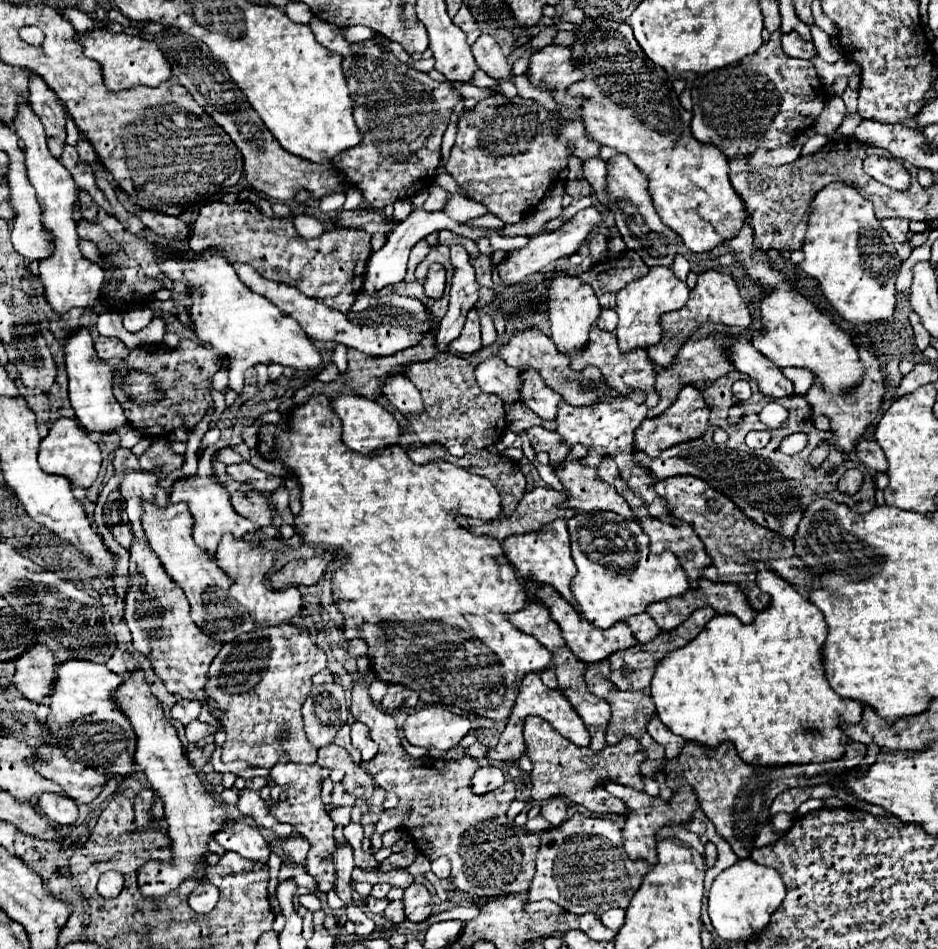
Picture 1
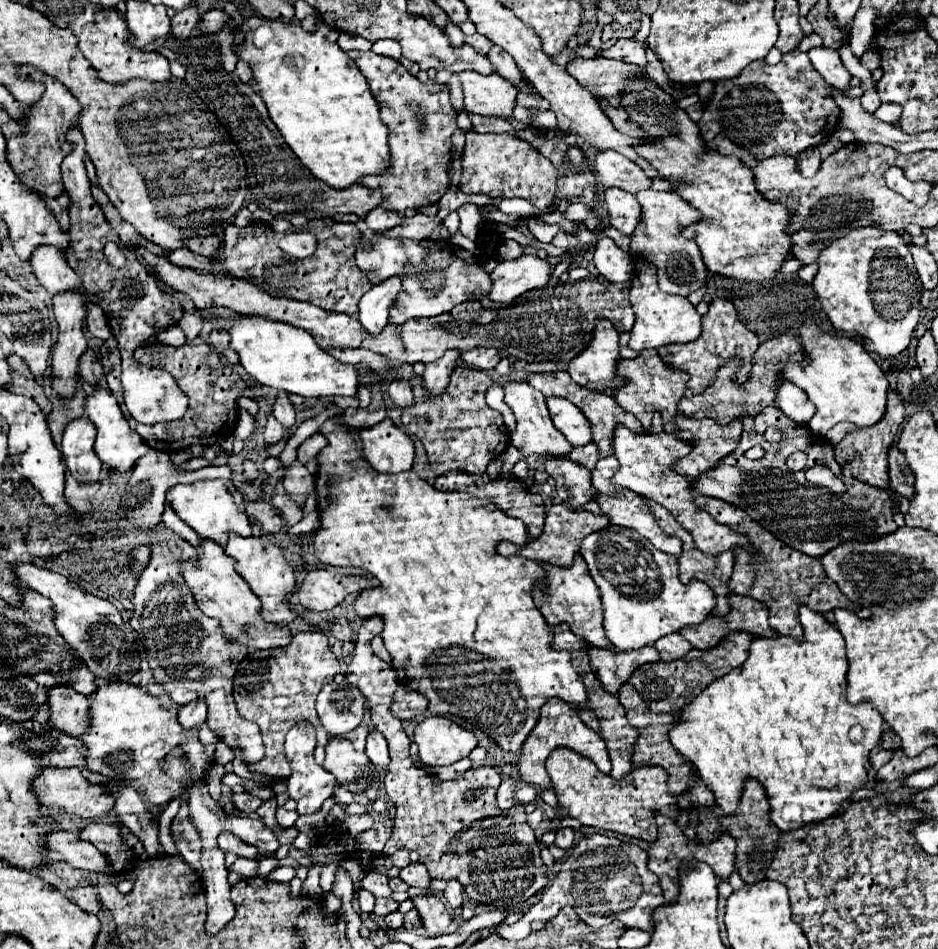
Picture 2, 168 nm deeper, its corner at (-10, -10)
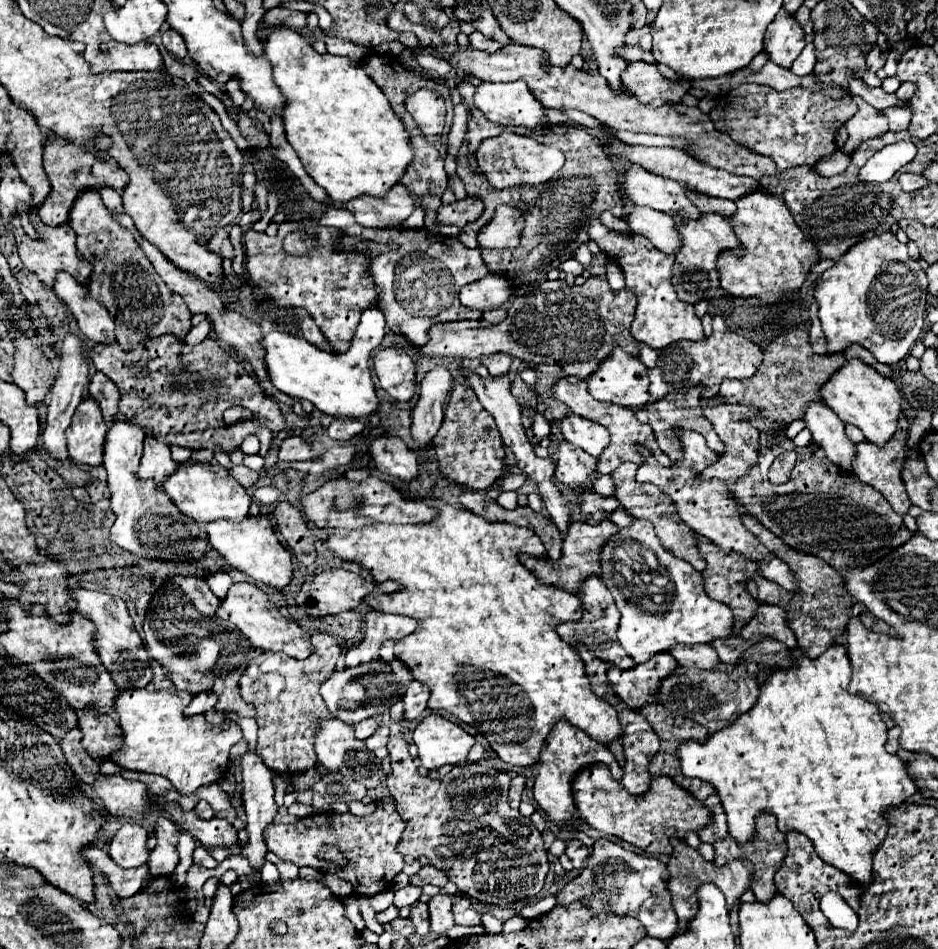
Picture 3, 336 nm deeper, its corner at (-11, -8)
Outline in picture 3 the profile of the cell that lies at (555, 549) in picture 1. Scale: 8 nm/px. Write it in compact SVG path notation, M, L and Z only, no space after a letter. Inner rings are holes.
M591 577L591 579L585 579L581 585L579 585L579 591L577 591L577 597L581 599L581 619L579 621L567 621L567 623L561 623L555 627L555 631L561 635L561 639L569 645L575 647L575 643L583 643L587 645L589 651L595 653L595 657L603 659L603 661L611 661L615 663L617 667L621 669L631 669L635 663L629 659L629 655L623 651L623 647L619 645L617 641L617 625L619 625L619 611L615 607L615 601L613 601L613 595L611 591L605 587L605 583L599 579L599 577Z

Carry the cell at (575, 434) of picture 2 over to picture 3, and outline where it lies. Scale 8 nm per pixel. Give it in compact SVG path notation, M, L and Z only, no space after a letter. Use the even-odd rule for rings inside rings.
M571 413L559 421L563 437L573 443L575 447L581 447L593 457L599 457L601 451L609 445L609 431L601 427L599 423L593 423L589 419L581 419L579 415Z

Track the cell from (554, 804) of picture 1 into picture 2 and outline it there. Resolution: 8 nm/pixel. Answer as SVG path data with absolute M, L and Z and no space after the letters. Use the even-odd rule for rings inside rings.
M560 829L556 833L556 847L564 849L564 851L570 851L574 847L574 839L576 839L576 835L574 835L572 829Z

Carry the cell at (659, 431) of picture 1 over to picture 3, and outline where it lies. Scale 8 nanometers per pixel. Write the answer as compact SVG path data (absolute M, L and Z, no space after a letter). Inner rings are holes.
M728 403L703 408L704 416L711 422L713 429L725 443L725 451L719 453L717 461L713 465L705 467L705 471L701 471L703 479L721 479L721 481L733 483L739 477L743 477L749 471L749 467L757 461L759 431L755 427L751 427L748 422L748 419L755 415L756 412L757 409L753 407Z

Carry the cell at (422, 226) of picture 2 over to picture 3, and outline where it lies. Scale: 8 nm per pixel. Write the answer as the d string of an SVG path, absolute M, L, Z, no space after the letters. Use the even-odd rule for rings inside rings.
M465 197L463 201L455 201L451 205L443 205L437 211L437 225L457 225L457 227L465 227L467 223L475 221L481 217L484 211L484 204L481 200L473 197Z

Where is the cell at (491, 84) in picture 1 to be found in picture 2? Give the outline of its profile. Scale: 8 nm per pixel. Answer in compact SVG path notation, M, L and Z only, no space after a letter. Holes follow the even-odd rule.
M520 93L518 105L528 107L528 109L538 109L538 111L550 111L550 103L548 103L544 97L540 97L540 95L526 95L526 93Z

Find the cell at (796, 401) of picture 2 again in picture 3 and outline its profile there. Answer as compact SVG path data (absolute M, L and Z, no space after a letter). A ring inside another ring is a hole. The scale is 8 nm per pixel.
M821 401L805 405L803 421L813 433L813 443L825 449L827 457L835 465L849 469L855 455L855 445L845 435L845 423Z

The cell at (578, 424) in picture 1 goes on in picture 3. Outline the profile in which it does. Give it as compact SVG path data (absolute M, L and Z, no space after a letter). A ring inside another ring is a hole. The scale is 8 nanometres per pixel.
M677 431L679 439L681 439L681 451L683 451L683 459L679 463L673 463L669 467L663 467L657 463L657 459L653 455L649 455L649 451L645 451L645 447L641 449L641 457L645 459L639 469L637 469L637 475L635 479L641 483L641 481L649 481L653 485L657 485L675 505L677 509L677 515L679 519L689 525L693 531L705 535L711 543L715 543L721 551L725 553L739 553L739 555L745 555L747 559L753 559L757 565L759 565L759 573L769 579L769 581L775 581L779 583L781 587L785 587L787 591L797 591L795 587L795 579L789 571L789 567L779 559L775 557L773 553L769 553L767 547L763 547L755 535L751 531L745 529L743 521L739 519L739 509L737 509L737 501L729 495L727 491L727 485L725 483L717 483L717 481L703 481L699 477L699 473L711 465L715 459L717 459L717 453L711 451L707 445L705 445L705 439L695 433L695 431Z

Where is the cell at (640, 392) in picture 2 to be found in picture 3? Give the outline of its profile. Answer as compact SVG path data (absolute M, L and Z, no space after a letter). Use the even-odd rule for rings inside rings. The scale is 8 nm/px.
M697 385L693 387L691 393L673 393L673 395L667 395L665 399L659 399L659 401L653 401L653 403L647 403L645 407L639 407L635 411L637 419L641 423L647 423L653 427L653 433L655 433L655 439L657 439L657 445L663 453L669 455L671 461L679 461L681 459L681 445L679 445L679 439L675 435L675 427L681 427L681 429L687 429L687 425L691 427L691 431L697 431L701 433L705 439L707 439L707 445L721 453L723 451L723 443L721 439L717 437L715 429L711 427L711 423L701 415L701 391L703 391L703 385Z

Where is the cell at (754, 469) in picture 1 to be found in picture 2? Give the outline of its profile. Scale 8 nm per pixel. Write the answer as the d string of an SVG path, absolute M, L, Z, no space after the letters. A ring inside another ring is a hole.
M776 407L762 409L762 413L756 417L742 417L742 423L744 423L744 437L736 453L732 453L732 457L720 461L716 469L710 469L708 473L704 473L704 477L698 477L694 481L696 497L698 495L716 497L744 509L752 519L760 521L760 525L764 525L764 529L768 529L774 537L810 557L822 557L828 553L828 549L834 549L844 541L866 543L890 535L898 529L892 519L894 513L890 495L882 489L864 485L856 479L846 479L842 475L840 465L834 459L834 447L826 437L816 437L816 433L812 433L804 425L796 425ZM770 425L782 429L784 433L782 445L774 445L764 439L764 431ZM756 443L764 445L766 457L760 461L750 461L744 457L744 453ZM794 451L804 451L808 455L810 465L828 465L834 471L834 475L844 481L846 491L832 493L826 487L808 483L804 477L804 469L796 473L790 471L786 467L786 459Z

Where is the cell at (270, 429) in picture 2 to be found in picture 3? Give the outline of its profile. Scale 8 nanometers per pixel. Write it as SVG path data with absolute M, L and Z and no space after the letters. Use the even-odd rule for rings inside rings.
M295 433L291 437L287 437L281 444L278 458L281 461L305 461L313 458L312 448L304 439Z

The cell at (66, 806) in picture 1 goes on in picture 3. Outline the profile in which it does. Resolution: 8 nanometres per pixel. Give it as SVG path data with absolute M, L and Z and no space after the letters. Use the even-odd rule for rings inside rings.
M125 823L115 837L107 843L107 853L115 859L119 867L131 869L147 863L149 851L145 849L147 831L137 823Z

